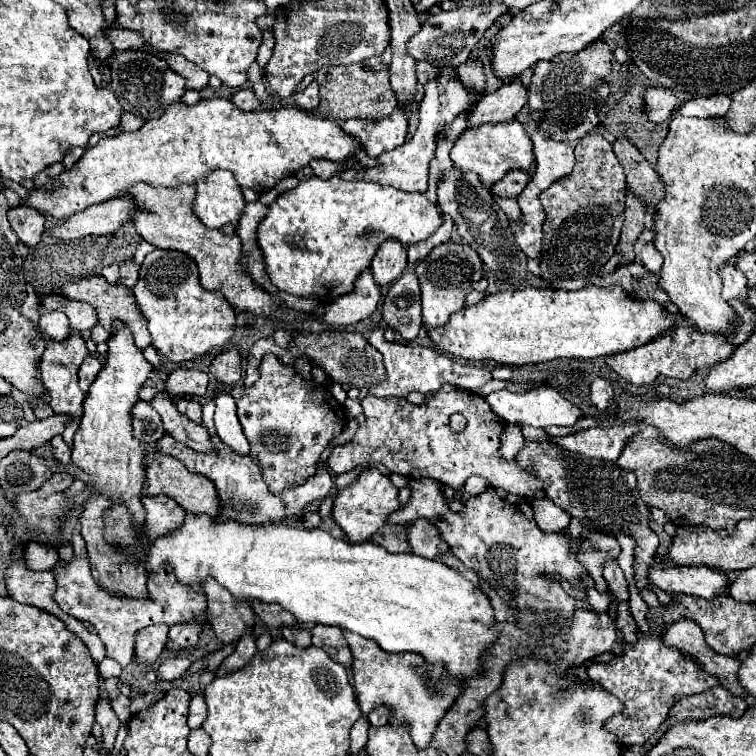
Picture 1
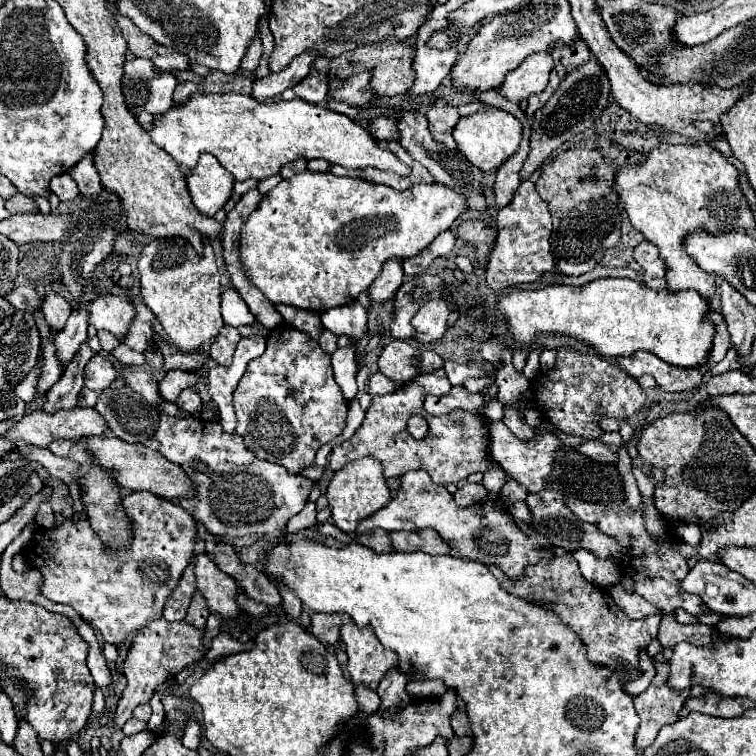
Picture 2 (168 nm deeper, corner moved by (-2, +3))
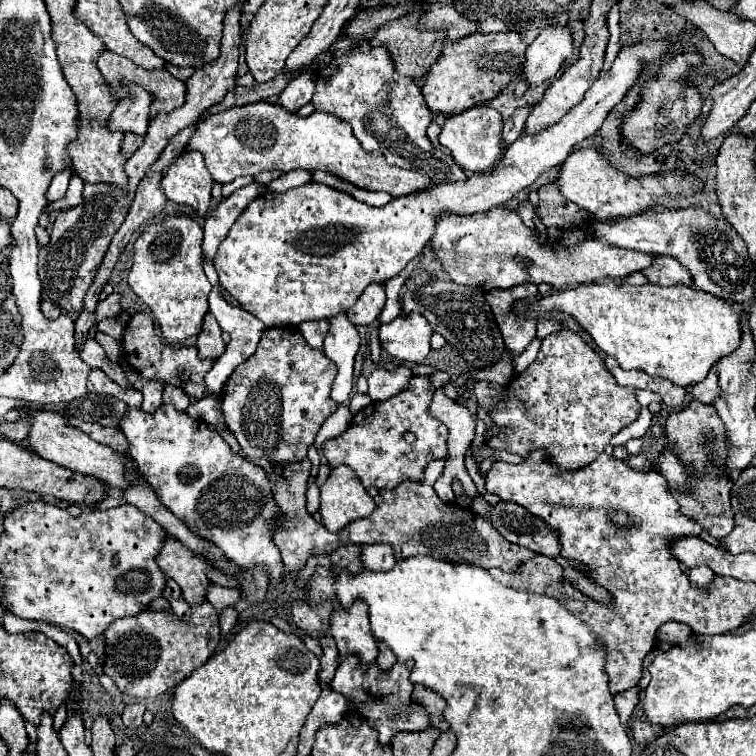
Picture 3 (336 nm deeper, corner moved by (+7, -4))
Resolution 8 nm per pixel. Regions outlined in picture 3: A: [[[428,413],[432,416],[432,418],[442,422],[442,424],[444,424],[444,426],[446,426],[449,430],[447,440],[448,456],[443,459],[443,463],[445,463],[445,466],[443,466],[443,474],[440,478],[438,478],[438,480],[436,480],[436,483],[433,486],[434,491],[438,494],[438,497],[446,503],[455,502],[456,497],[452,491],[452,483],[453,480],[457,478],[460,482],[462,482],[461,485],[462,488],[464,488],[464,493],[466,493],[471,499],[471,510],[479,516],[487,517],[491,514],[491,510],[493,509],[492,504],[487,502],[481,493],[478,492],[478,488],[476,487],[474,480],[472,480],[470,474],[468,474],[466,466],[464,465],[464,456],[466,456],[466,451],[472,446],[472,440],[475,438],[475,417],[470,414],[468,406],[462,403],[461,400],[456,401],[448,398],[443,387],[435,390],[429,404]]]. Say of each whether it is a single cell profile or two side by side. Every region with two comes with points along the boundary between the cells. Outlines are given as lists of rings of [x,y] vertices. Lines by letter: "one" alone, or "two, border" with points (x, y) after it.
A: one

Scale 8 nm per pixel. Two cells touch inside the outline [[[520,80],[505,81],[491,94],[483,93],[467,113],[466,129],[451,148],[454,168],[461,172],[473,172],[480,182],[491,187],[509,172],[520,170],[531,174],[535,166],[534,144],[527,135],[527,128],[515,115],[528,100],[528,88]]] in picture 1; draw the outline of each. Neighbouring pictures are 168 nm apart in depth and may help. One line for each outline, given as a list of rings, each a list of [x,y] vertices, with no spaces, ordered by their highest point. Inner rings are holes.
[[[517,79],[505,81],[502,86],[493,93],[483,93],[467,113],[466,128],[485,124],[499,124],[516,119],[515,115],[527,104],[528,100],[528,88],[524,87],[521,83],[522,82]]]
[[[516,119],[499,124],[485,124],[466,128],[451,148],[450,157],[454,168],[458,168],[458,171],[461,172],[477,174],[480,182],[486,187],[491,187],[492,184],[503,179],[514,170],[531,174],[536,159],[533,152],[533,141],[527,133],[525,125]]]

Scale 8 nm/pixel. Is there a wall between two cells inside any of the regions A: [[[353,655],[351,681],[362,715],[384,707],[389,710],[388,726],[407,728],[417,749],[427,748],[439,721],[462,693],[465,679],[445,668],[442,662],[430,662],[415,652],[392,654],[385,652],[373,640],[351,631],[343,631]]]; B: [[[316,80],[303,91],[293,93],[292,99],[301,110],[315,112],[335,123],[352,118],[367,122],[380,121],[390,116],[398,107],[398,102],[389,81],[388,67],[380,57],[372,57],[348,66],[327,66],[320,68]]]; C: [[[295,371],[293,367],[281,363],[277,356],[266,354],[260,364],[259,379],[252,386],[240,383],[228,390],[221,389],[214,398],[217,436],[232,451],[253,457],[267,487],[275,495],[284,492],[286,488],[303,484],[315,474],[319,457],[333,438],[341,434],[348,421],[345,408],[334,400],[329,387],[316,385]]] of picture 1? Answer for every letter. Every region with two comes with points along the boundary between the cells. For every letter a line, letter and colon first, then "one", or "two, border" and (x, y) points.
A: one
B: two, border (316, 80), (318, 84), (318, 105), (315, 111)
C: two, border (227, 390), (233, 399), (236, 415), (241, 431), (248, 442), (250, 454)

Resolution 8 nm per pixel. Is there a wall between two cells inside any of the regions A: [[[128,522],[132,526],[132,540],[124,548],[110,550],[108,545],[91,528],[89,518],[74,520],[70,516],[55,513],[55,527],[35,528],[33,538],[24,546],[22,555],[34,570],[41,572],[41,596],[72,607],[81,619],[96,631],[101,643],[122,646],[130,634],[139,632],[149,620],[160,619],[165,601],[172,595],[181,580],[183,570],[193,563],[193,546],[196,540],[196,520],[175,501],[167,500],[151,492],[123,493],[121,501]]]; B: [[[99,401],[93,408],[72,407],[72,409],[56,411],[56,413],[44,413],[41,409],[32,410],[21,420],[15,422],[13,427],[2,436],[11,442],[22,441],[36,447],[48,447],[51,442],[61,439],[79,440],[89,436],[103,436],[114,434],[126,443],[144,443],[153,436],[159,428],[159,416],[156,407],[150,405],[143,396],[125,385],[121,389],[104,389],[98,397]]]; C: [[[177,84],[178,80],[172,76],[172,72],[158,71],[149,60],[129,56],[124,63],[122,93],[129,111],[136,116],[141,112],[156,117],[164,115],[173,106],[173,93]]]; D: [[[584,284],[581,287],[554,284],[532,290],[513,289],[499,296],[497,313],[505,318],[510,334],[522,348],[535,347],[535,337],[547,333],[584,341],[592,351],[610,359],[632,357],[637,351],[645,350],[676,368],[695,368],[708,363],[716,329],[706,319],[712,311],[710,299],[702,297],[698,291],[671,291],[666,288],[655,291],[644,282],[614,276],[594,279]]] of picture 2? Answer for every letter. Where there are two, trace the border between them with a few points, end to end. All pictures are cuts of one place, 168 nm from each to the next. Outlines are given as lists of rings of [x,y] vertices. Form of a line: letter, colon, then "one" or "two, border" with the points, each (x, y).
A: one
B: two, border (94, 407), (106, 422), (109, 432)
C: one
D: one

